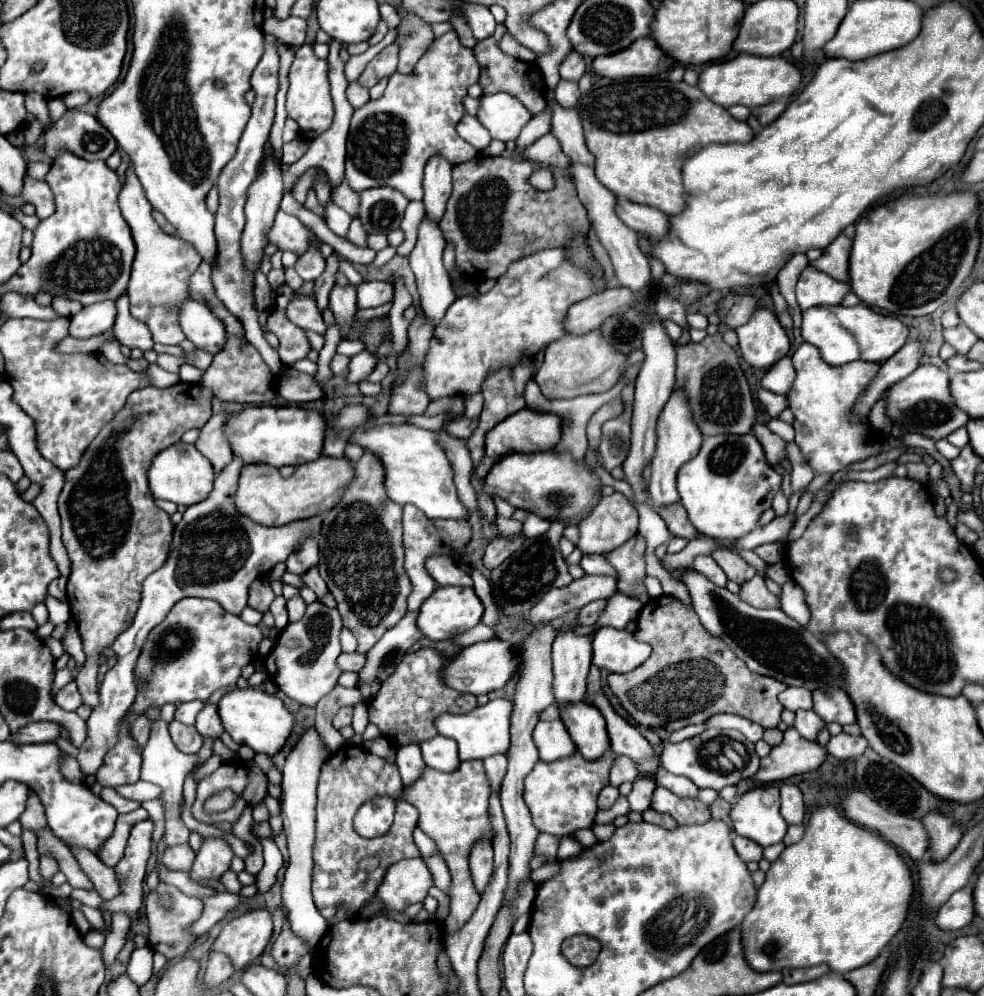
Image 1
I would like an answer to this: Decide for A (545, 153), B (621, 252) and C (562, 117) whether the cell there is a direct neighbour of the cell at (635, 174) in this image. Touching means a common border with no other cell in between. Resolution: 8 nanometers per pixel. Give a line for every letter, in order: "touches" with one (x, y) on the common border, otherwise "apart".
A: apart
B: touches (604, 185)
C: touches (585, 138)

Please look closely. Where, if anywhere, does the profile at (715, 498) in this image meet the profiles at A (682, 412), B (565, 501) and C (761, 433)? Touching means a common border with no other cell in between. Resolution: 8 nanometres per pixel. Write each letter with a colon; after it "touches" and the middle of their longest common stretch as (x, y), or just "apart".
A: touches (682, 465)
B: apart
C: touches (762, 448)

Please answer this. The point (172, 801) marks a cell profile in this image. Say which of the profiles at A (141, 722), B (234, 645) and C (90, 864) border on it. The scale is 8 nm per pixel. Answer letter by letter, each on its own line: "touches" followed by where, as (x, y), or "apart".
A: touches (150, 729)
B: touches (151, 708)
C: apart

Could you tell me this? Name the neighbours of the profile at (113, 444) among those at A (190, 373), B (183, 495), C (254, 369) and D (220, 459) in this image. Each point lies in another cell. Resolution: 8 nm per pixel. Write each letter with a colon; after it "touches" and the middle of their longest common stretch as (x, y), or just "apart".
A: touches (189, 382)
B: touches (150, 465)
C: touches (207, 389)
D: touches (206, 422)

